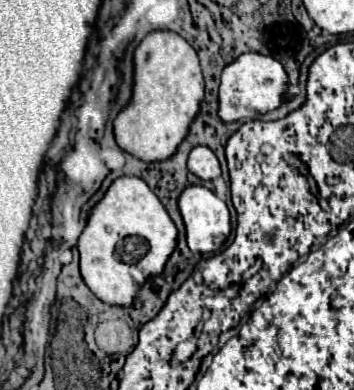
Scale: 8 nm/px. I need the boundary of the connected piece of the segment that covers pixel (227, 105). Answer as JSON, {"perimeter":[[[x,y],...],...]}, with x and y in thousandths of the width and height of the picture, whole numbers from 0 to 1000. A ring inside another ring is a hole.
{"perimeter":[[[723,133],[678,138],[661,159],[638,164],[621,190],[616,303],[633,318],[650,318],[684,303],[723,303],[729,292],[751,292],[785,277],[802,236],[808,236],[808,185],[785,154]]]}

